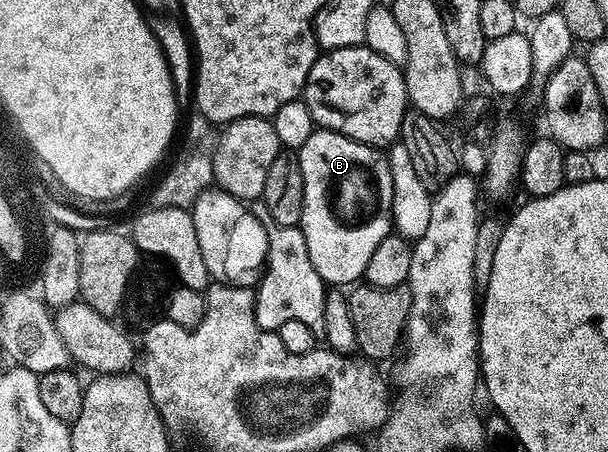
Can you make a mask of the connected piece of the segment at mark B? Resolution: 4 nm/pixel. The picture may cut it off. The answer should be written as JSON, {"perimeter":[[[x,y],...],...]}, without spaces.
{"perimeter":[[[317,130],[298,150],[304,183],[299,227],[310,250],[310,262],[325,285],[352,286],[363,277],[378,242],[392,231],[392,195],[387,155],[337,132]]]}

